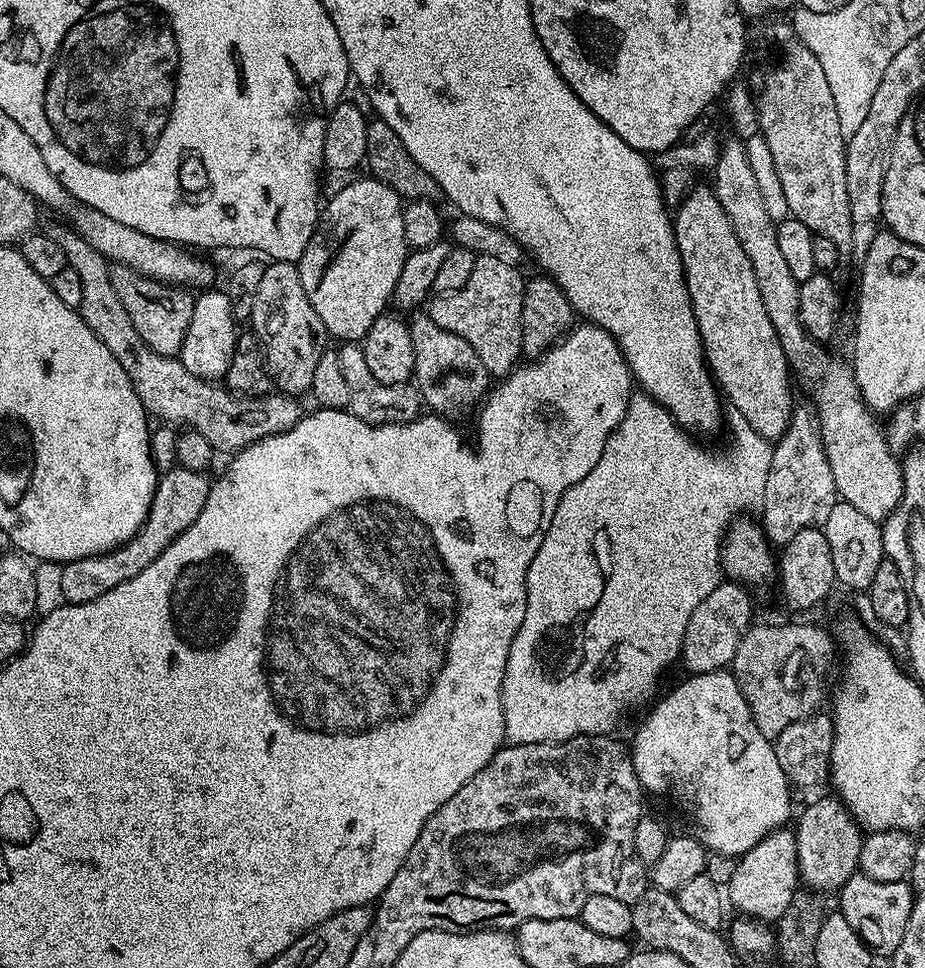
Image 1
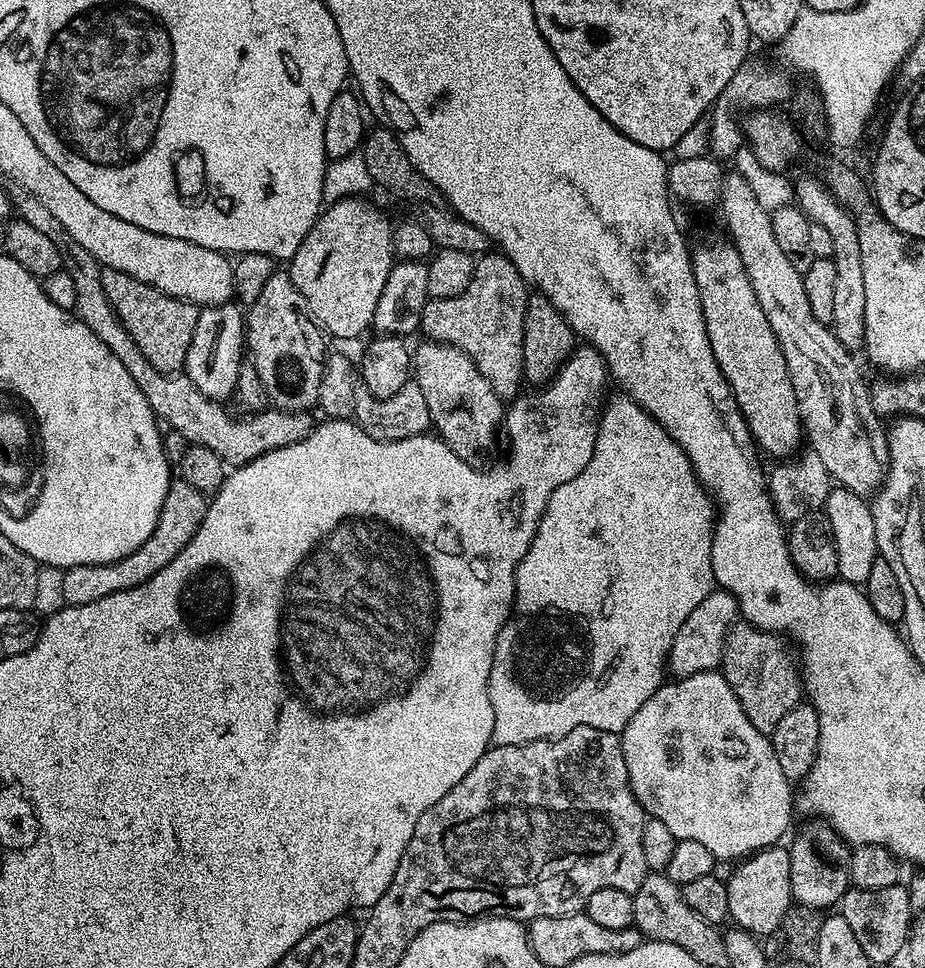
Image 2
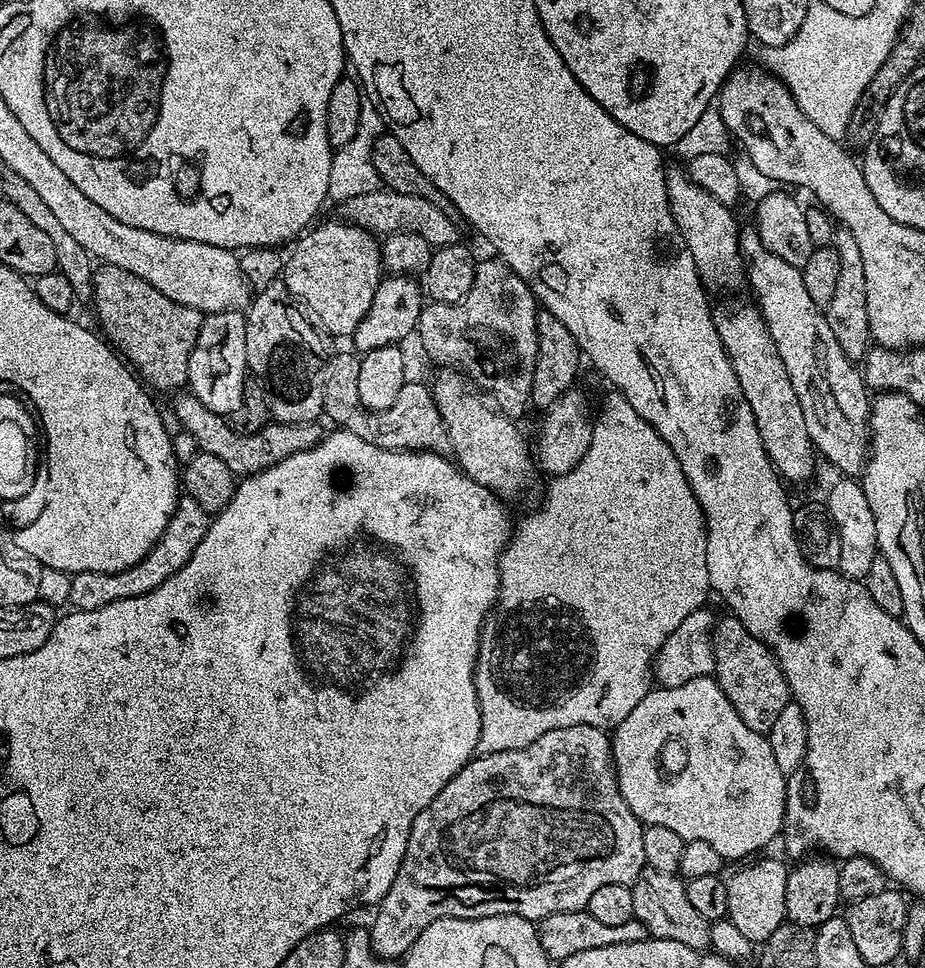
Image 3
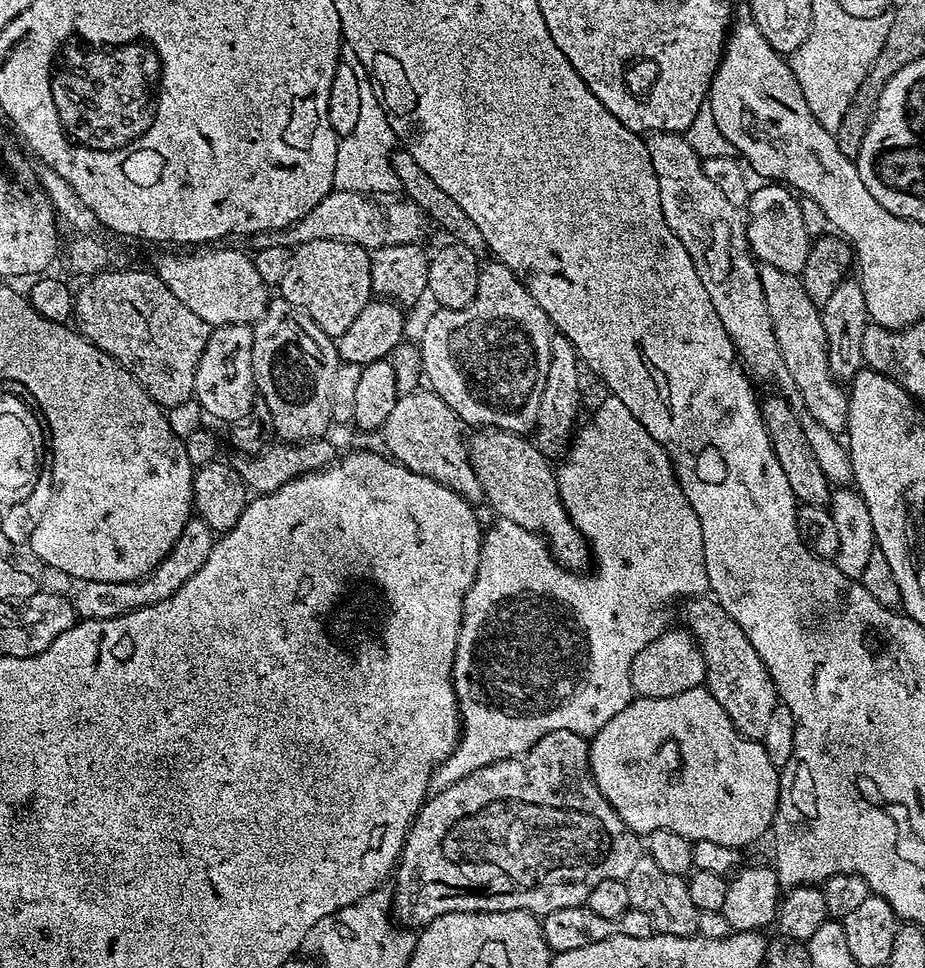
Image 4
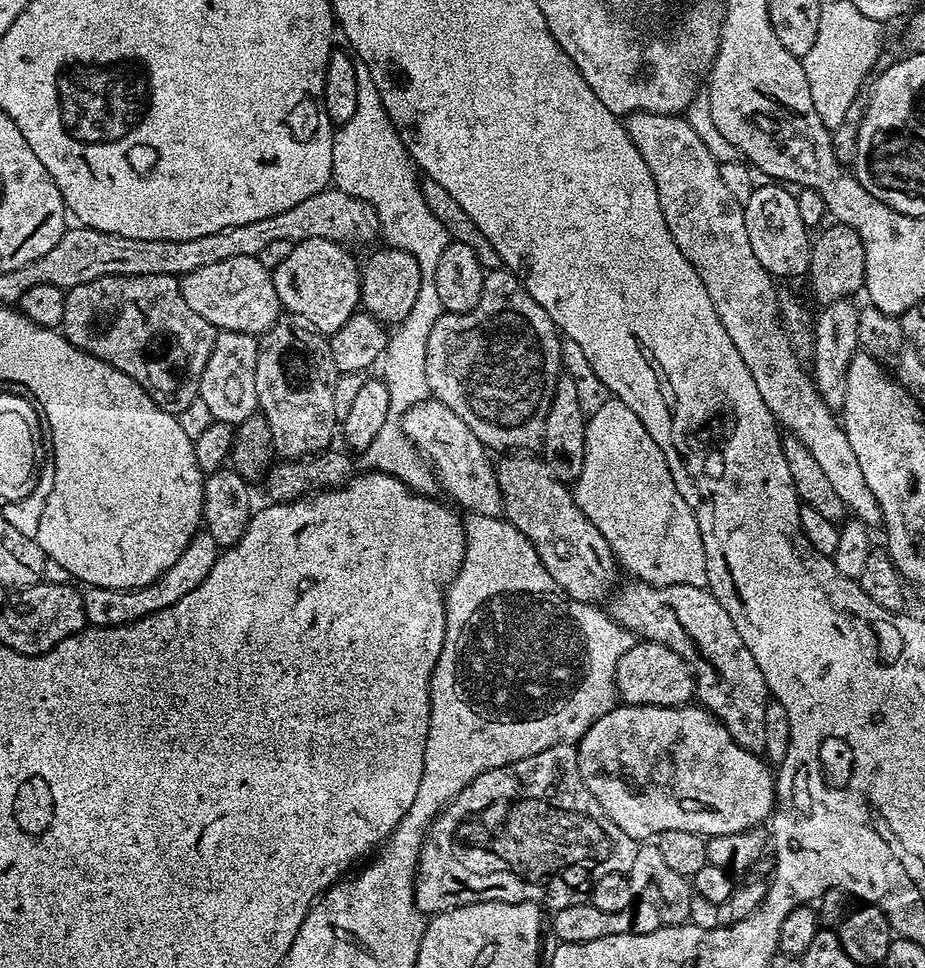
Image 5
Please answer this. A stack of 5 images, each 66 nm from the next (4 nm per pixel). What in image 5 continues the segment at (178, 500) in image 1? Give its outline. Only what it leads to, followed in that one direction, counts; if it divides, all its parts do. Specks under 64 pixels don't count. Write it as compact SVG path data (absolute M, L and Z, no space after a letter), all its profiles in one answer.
M207 530L196 533L196 537L182 550L178 562L170 566L152 584L147 584L141 588L103 588L102 586L88 586L83 589L84 609L88 624L94 628L113 628L123 624L132 624L140 620L143 616L154 614L158 610L166 610L166 606L174 606L178 598L190 594L210 574L214 562L218 559L222 549L210 538Z

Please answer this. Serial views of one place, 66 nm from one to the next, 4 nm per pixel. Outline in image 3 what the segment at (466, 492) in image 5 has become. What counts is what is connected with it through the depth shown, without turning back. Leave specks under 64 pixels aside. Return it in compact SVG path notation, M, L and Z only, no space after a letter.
M406 382L398 393L398 399L386 410L381 412L361 411L359 416L352 419L351 431L359 434L363 440L370 442L379 448L394 450L395 452L440 452L448 443L448 431L442 420L442 414L438 414L438 406L434 402L429 385L412 384Z

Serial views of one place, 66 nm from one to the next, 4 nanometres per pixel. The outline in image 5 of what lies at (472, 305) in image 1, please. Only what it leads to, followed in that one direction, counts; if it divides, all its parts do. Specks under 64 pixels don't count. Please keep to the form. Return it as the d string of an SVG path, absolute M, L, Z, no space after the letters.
M507 270L489 271L484 278L482 298L478 298L474 310L445 312L434 322L430 342L426 342L428 391L438 402L450 406L474 430L485 448L497 448L500 454L524 454L539 449L544 442L546 414L550 414L550 402L562 375L561 339L550 314L530 298L516 275Z

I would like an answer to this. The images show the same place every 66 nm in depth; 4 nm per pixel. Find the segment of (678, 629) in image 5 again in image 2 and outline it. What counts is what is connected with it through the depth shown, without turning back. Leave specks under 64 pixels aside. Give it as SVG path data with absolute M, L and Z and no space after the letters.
M747 622L731 625L724 640L722 671L726 682L730 682L730 690L738 694L746 718L765 734L773 732L784 715L790 714L790 710L802 700L802 672L787 647L785 637L764 632Z

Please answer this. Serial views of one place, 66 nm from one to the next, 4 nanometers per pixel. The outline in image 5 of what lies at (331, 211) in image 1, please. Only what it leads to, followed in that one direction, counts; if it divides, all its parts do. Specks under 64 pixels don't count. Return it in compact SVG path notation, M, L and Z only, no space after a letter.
M310 238L297 240L293 243L288 257L277 267L271 269L274 290L278 290L281 309L291 314L295 319L305 323L309 328L316 329L321 334L331 334L338 326L345 324L361 307L360 303L360 269L349 249L343 244L336 244L326 238Z

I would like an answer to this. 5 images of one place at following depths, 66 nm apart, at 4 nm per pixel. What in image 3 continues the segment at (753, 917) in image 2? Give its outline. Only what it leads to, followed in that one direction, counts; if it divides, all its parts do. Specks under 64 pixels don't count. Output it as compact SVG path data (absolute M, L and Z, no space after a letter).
M759 860L740 866L745 868L738 869L726 880L726 918L734 922L742 936L754 946L763 945L778 926L786 923L786 878L790 871L789 865L780 860Z

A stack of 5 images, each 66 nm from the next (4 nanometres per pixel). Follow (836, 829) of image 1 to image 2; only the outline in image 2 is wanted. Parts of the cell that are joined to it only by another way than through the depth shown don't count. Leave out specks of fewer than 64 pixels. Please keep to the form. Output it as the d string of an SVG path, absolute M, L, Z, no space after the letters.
M812 818L804 823L808 824L801 826L800 833L796 837L795 835L791 837L792 844L790 843L788 848L792 899L802 908L835 909L850 887L848 879L849 845L845 844L844 839L829 824L819 818Z

